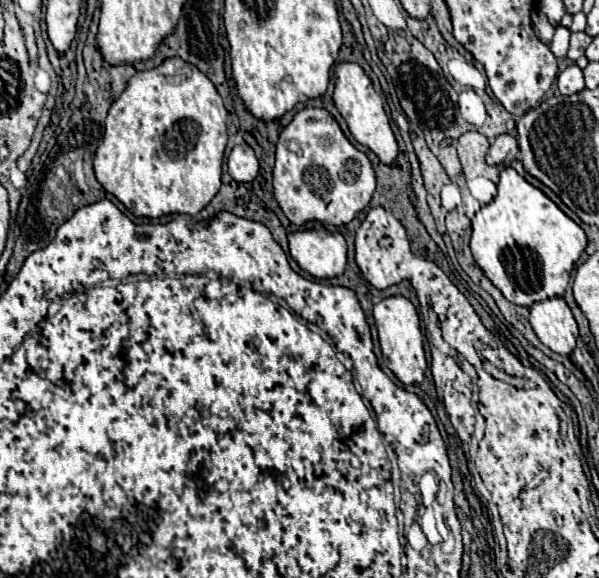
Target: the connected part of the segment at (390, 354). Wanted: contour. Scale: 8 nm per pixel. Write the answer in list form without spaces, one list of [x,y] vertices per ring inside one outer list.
[[[387,297],[373,307],[377,331],[379,331],[379,345],[383,355],[389,361],[389,369],[393,375],[405,385],[421,385],[427,369],[425,351],[423,351],[423,335],[419,325],[419,315],[413,303],[405,297]]]

